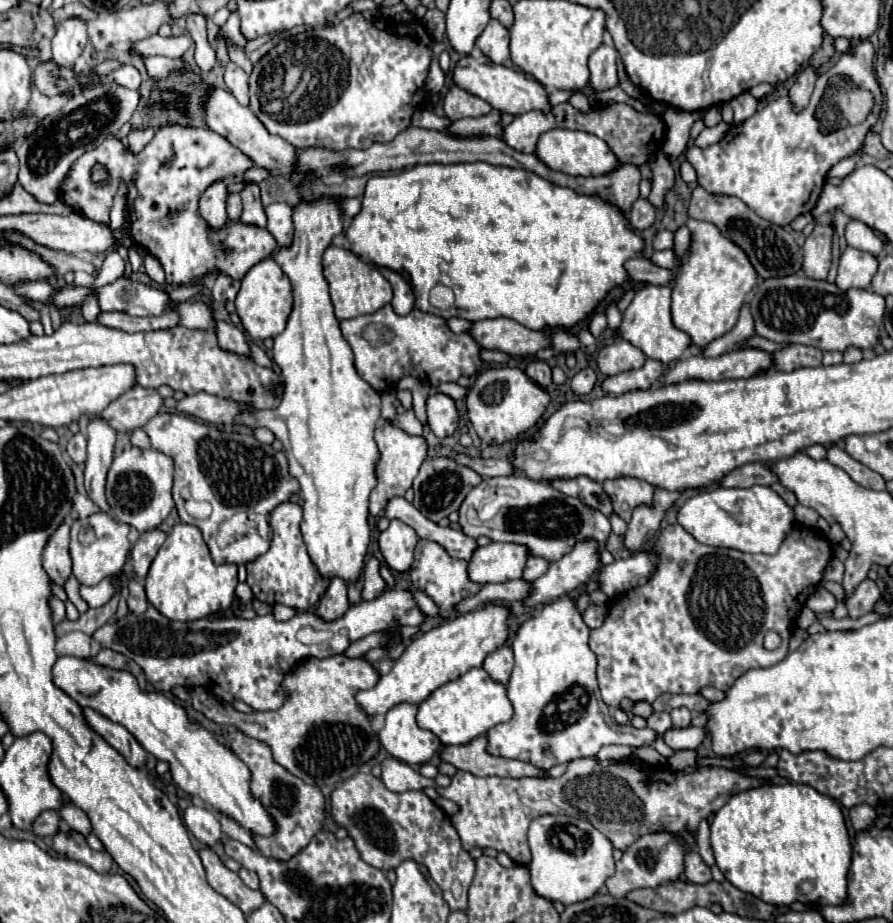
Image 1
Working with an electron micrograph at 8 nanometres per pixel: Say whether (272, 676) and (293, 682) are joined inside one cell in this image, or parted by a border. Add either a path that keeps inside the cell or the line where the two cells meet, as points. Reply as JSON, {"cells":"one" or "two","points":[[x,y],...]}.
{"cells":"two","points":[[254,711],[276,711],[276,709],[280,709],[286,698],[283,688],[284,675],[297,662],[301,662],[305,658],[325,659],[343,654]]}

